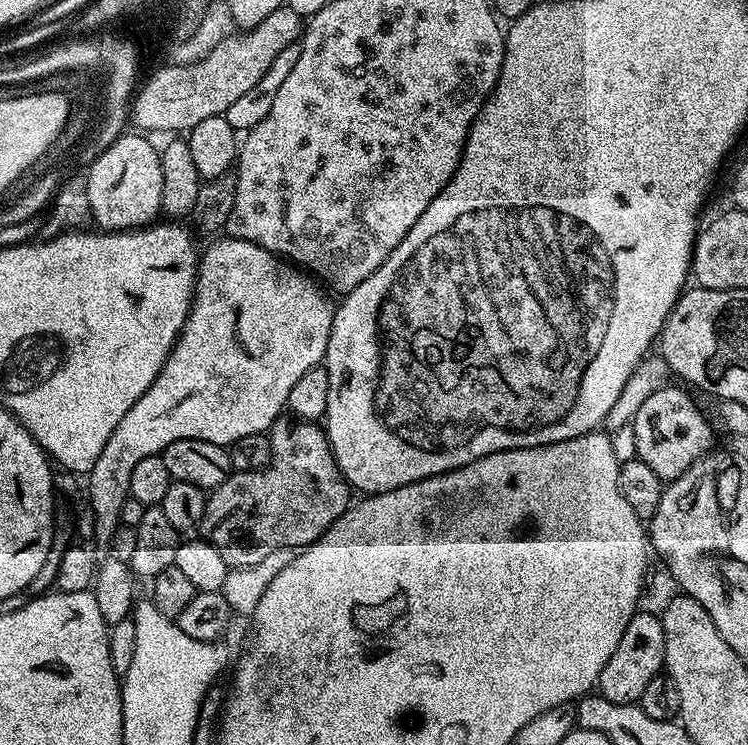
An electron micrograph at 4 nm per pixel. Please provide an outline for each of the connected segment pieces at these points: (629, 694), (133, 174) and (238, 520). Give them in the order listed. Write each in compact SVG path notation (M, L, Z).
M638 610L626 622L626 630L618 641L618 647L614 654L610 654L610 662L602 666L599 695L607 698L610 702L619 704L634 704L642 698L642 690L655 676L661 675L664 668L664 627L657 613Z
M125 134L116 139L86 172L92 220L109 232L130 232L151 225L162 212L160 153L150 146L144 134L135 135Z
M287 419L277 420L270 429L272 457L266 467L259 472L233 471L226 482L207 493L198 532L216 547L218 554L222 554L229 569L254 566L254 562L262 562L262 558L274 550L307 548L350 507L350 489L330 450L328 433L319 423Z

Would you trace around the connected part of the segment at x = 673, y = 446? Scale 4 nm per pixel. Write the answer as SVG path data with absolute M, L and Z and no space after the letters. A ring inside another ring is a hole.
M669 386L650 394L650 398L642 403L642 408L630 421L632 440L636 443L635 455L642 462L646 462L646 466L650 466L650 470L654 470L654 474L658 474L658 478L665 482L677 480L691 464L714 448L713 425L710 420L708 425L703 410L692 401L693 393L680 388Z

